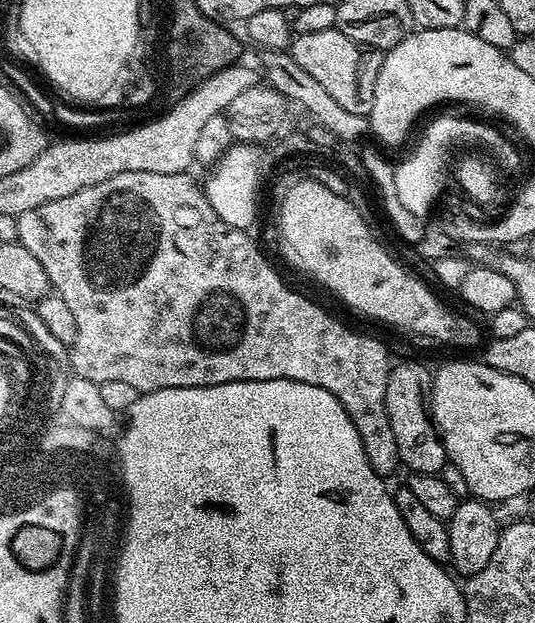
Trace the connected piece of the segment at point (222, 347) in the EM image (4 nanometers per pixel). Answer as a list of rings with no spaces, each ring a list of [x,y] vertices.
[[[126,171],[126,172],[125,172],[125,173],[124,173],[124,174],[120,174],[120,175],[113,175],[113,177],[112,177],[112,178],[110,178],[110,179],[106,179],[106,180],[104,180],[104,181],[103,181],[103,182],[102,182],[102,183],[97,183],[97,184],[96,184],[96,185],[95,185],[95,186],[92,186],[92,187],[85,187],[85,189],[83,189],[83,190],[80,190],[80,191],[76,191],[76,193],[75,193],[75,194],[72,194],[72,195],[67,195],[67,196],[65,196],[65,197],[64,197],[64,198],[62,198],[62,199],[56,199],[56,200],[55,200],[55,201],[54,201],[54,202],[48,202],[48,203],[44,203],[44,205],[43,205],[43,206],[40,206],[40,207],[35,207],[35,208],[33,208],[33,209],[32,209],[32,211],[26,211],[26,212],[24,212],[24,213],[23,213],[23,214],[20,214],[20,215],[19,215],[19,216],[18,216],[18,217],[17,217],[17,219],[18,219],[18,223],[19,223],[19,237],[18,237],[18,240],[17,240],[17,242],[18,242],[18,243],[20,243],[20,244],[22,244],[22,245],[23,245],[23,246],[24,246],[24,247],[26,247],[26,248],[27,248],[27,249],[28,249],[28,251],[32,251],[32,253],[33,253],[33,255],[34,255],[34,256],[35,256],[35,257],[36,257],[36,260],[37,260],[37,262],[39,262],[39,263],[40,263],[40,264],[41,264],[41,266],[42,266],[42,267],[44,267],[44,271],[46,271],[46,272],[47,272],[47,279],[48,279],[48,281],[49,281],[49,284],[50,284],[50,285],[51,285],[51,286],[52,286],[52,289],[53,289],[53,292],[55,292],[55,293],[59,293],[59,294],[60,294],[60,295],[61,295],[61,297],[62,297],[62,298],[63,298],[63,299],[64,299],[64,303],[68,303],[68,307],[69,307],[69,309],[70,309],[70,310],[72,310],[72,316],[73,316],[73,317],[74,317],[74,318],[75,318],[75,319],[76,319],[76,343],[75,343],[75,344],[74,344],[74,345],[72,345],[72,346],[69,346],[69,349],[68,349],[68,350],[69,350],[69,354],[70,354],[70,369],[71,369],[71,370],[72,370],[72,373],[73,373],[73,376],[75,376],[75,377],[83,377],[83,378],[84,378],[84,379],[90,379],[90,380],[92,380],[92,381],[95,381],[95,382],[96,382],[96,383],[97,383],[97,385],[103,385],[103,384],[104,384],[104,383],[128,383],[128,384],[129,384],[129,385],[131,385],[131,386],[132,386],[132,387],[136,387],[136,391],[137,391],[137,392],[138,392],[138,394],[139,394],[139,395],[141,395],[141,394],[143,394],[143,393],[151,393],[151,392],[152,392],[152,391],[160,391],[160,390],[161,390],[161,389],[175,389],[175,388],[176,388],[176,387],[204,387],[204,386],[205,386],[205,385],[223,385],[223,384],[224,384],[224,383],[232,383],[232,382],[233,382],[233,381],[267,381],[267,380],[268,380],[268,379],[284,379],[284,378],[285,378],[285,377],[286,377],[286,378],[288,378],[288,380],[289,380],[289,381],[299,381],[299,382],[300,382],[300,383],[312,383],[312,384],[313,384],[313,385],[315,385],[315,386],[316,386],[316,387],[324,387],[324,391],[328,391],[328,392],[329,392],[329,393],[331,393],[331,394],[332,394],[332,396],[333,396],[333,397],[335,397],[335,398],[336,398],[336,400],[337,400],[337,401],[338,401],[338,402],[339,402],[339,403],[341,403],[341,404],[342,404],[342,406],[343,406],[343,407],[344,407],[344,411],[345,411],[345,412],[346,412],[346,414],[347,414],[347,415],[349,415],[349,416],[350,416],[350,418],[351,418],[351,419],[352,419],[352,423],[353,423],[353,424],[354,424],[354,426],[355,426],[355,427],[356,427],[356,431],[357,431],[357,432],[358,432],[358,434],[359,434],[359,435],[360,435],[360,443],[364,443],[364,455],[368,455],[368,463],[369,463],[369,464],[370,464],[370,466],[371,466],[371,467],[372,467],[372,471],[376,471],[376,472],[377,472],[377,473],[378,473],[378,476],[379,476],[379,477],[381,477],[381,478],[383,478],[383,479],[386,479],[386,478],[389,478],[389,476],[388,476],[388,475],[389,475],[389,473],[394,473],[394,472],[396,472],[396,471],[397,471],[397,469],[400,469],[400,451],[399,451],[399,450],[398,450],[398,448],[397,448],[397,447],[396,447],[396,435],[392,435],[392,423],[388,423],[388,411],[387,411],[387,410],[386,410],[386,400],[385,400],[385,399],[384,399],[384,391],[385,391],[385,390],[386,390],[386,384],[387,384],[387,383],[388,383],[388,375],[389,375],[389,374],[390,374],[390,371],[391,371],[391,368],[392,368],[392,360],[391,360],[391,361],[390,361],[390,357],[389,357],[389,355],[388,355],[388,354],[386,354],[386,349],[385,349],[385,347],[384,347],[384,346],[382,346],[382,345],[381,345],[381,343],[380,343],[380,342],[378,342],[378,341],[377,341],[377,339],[376,339],[376,338],[374,338],[374,337],[369,337],[369,335],[368,335],[368,334],[366,334],[366,333],[357,333],[357,331],[356,331],[356,330],[354,330],[354,329],[349,329],[349,327],[348,327],[348,326],[346,326],[346,325],[341,325],[341,323],[340,323],[340,322],[338,322],[338,321],[337,321],[337,319],[336,319],[336,318],[334,318],[334,317],[333,317],[333,315],[332,315],[332,314],[330,314],[330,313],[325,313],[325,311],[324,311],[324,310],[322,310],[322,309],[321,309],[321,307],[320,307],[320,306],[318,306],[318,305],[317,305],[317,303],[316,303],[316,302],[314,302],[314,301],[309,301],[309,299],[308,299],[308,298],[306,298],[306,297],[305,297],[305,295],[304,295],[304,294],[302,294],[302,293],[297,293],[297,291],[296,291],[296,290],[294,290],[294,289],[289,289],[289,287],[288,287],[288,286],[286,286],[286,285],[285,285],[285,283],[284,283],[284,282],[282,282],[282,277],[281,277],[281,275],[280,275],[280,274],[278,274],[278,273],[277,273],[277,271],[276,271],[276,270],[274,270],[274,269],[273,269],[273,267],[272,267],[272,266],[270,266],[270,261],[269,261],[269,259],[268,259],[268,258],[266,258],[266,257],[265,257],[265,255],[264,255],[264,254],[262,254],[262,253],[261,253],[261,251],[260,251],[260,250],[258,250],[258,245],[257,245],[257,243],[256,243],[256,242],[254,242],[254,241],[253,241],[253,239],[252,239],[252,238],[250,238],[250,237],[249,237],[249,236],[250,236],[250,235],[251,235],[251,234],[250,234],[250,233],[249,233],[249,232],[247,232],[247,230],[245,230],[245,229],[232,229],[232,228],[231,228],[231,227],[230,227],[230,225],[229,225],[229,224],[228,224],[228,223],[224,223],[224,222],[223,222],[223,221],[222,221],[222,220],[221,220],[221,219],[220,219],[220,215],[216,215],[216,211],[212,211],[212,203],[208,203],[208,199],[207,199],[207,198],[206,198],[206,194],[205,194],[205,192],[204,192],[204,189],[203,189],[203,186],[202,186],[202,185],[201,185],[201,184],[199,184],[199,182],[198,182],[198,185],[197,185],[197,183],[196,183],[196,182],[194,182],[194,181],[193,181],[193,179],[192,179],[192,178],[190,178],[190,176],[191,176],[191,174],[190,174],[190,173],[189,173],[189,172],[182,172],[182,173],[178,173],[178,174],[153,174],[153,173],[151,173],[151,172],[147,172],[147,171]]]

